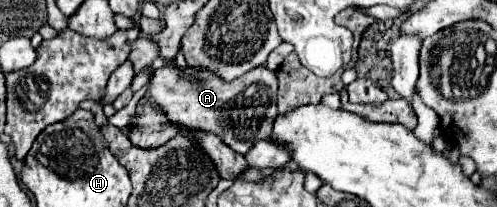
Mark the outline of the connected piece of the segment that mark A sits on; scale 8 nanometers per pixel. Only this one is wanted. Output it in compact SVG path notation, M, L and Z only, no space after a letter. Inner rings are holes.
M163 66L155 72L147 94L141 98L141 104L143 102L161 106L173 122L183 124L189 130L195 128L217 134L231 150L245 156L253 142L269 136L273 118L277 116L277 78L275 72L259 66L227 84L207 70L179 70L177 66Z

